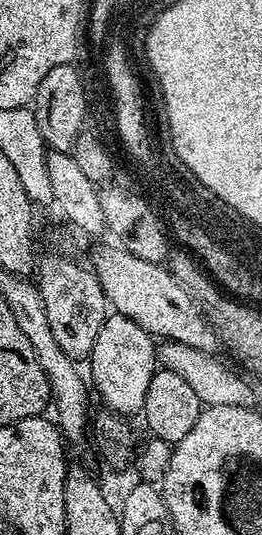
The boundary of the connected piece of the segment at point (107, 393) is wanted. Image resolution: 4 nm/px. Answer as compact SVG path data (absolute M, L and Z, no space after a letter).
M118 314L108 315L97 334L97 342L93 342L89 363L90 383L94 391L95 388L99 391L100 398L107 403L104 405L110 411L128 418L134 417L134 412L135 415L142 413L145 393L157 371L157 344L150 332L146 332L129 318Z

